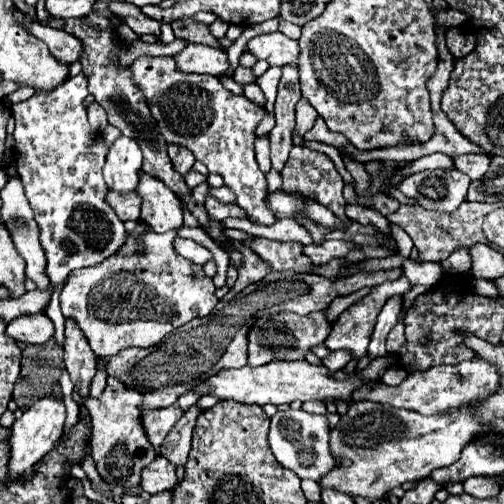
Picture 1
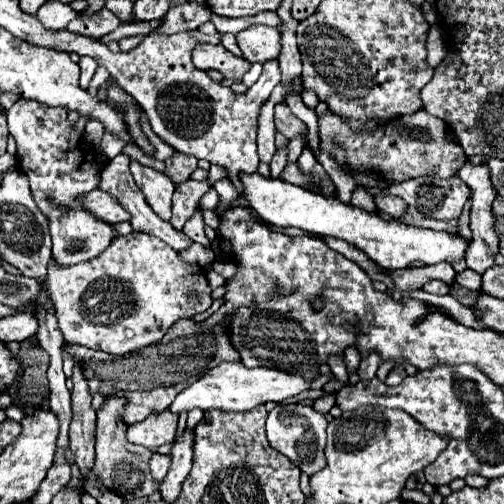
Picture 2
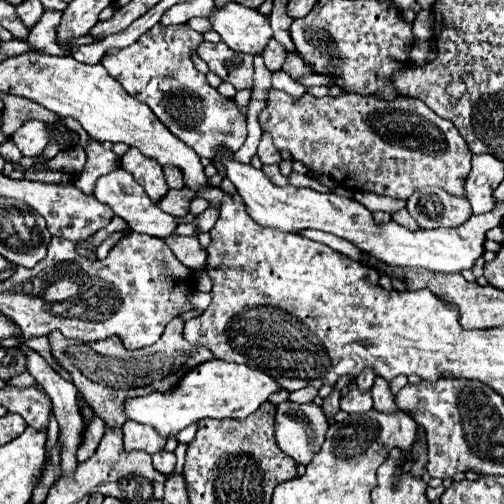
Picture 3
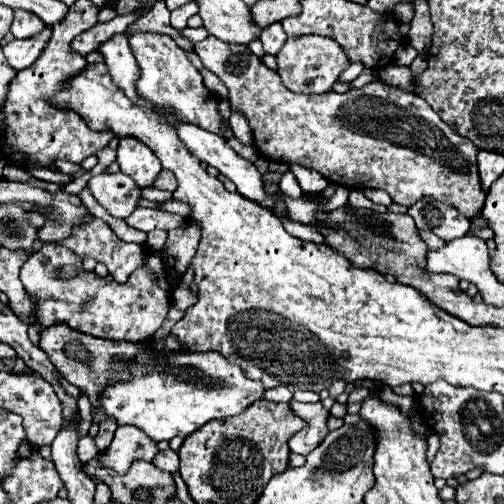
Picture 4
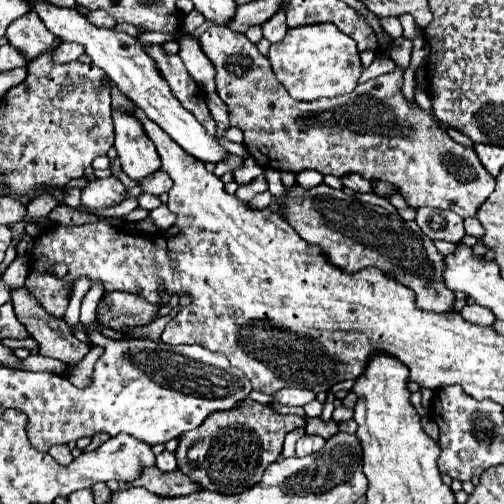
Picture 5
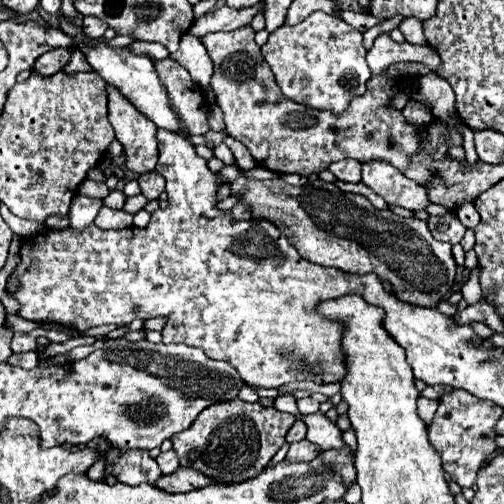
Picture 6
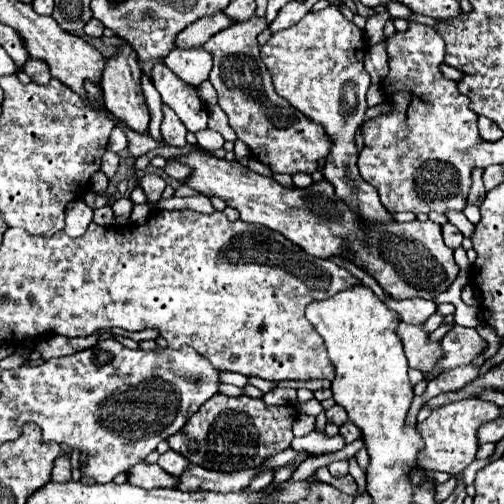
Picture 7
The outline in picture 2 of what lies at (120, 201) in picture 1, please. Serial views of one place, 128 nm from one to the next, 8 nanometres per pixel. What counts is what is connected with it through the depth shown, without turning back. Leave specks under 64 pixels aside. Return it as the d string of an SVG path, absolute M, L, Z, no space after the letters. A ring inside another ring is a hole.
M92 190L80 202L84 204L84 208L88 208L88 212L92 212L92 216L96 216L98 220L104 220L106 224L130 220L130 214L124 208L120 208L120 204L116 204L116 200L106 192Z

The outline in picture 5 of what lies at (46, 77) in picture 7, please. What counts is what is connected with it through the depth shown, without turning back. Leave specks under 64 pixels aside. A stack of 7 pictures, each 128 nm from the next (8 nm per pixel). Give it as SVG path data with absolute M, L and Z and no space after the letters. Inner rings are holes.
M62 42L54 52L52 58L56 60L56 64L68 64L78 60L78 56L84 54L84 48L80 44L72 44L72 42Z

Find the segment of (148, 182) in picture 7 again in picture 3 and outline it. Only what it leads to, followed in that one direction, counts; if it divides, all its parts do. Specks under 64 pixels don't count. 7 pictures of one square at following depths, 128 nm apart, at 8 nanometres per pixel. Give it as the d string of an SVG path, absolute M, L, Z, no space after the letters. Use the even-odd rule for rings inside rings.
M166 166L166 168L164 168L164 176L166 176L166 182L168 182L168 188L182 188L182 186L184 186L182 174L180 174L178 168Z

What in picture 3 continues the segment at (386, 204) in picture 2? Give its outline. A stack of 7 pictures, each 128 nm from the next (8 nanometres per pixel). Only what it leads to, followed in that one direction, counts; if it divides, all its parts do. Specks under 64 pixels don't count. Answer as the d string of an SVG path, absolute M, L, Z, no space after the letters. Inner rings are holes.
M404 208L402 212L396 212L396 214L392 214L392 218L394 218L394 222L398 222L398 224L402 224L404 228L408 228L408 230L420 230L418 226L416 226L416 220L408 214L408 210Z

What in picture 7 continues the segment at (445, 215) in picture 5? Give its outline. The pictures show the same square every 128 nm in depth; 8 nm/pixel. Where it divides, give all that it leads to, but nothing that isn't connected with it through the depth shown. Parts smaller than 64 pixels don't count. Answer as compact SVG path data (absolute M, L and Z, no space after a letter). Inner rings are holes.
M444 224L444 226L442 226L442 234L444 234L444 242L446 242L452 250L460 248L464 236L462 236L462 232L460 232L456 226L452 226L452 224Z

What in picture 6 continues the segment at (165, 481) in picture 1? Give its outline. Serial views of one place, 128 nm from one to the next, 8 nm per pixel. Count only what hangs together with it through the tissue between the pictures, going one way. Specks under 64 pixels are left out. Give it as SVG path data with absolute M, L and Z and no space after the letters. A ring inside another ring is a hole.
M172 450L162 452L162 454L156 458L156 462L158 462L158 466L160 466L162 474L172 474L172 472L176 472L176 468L180 468L178 456L176 456Z

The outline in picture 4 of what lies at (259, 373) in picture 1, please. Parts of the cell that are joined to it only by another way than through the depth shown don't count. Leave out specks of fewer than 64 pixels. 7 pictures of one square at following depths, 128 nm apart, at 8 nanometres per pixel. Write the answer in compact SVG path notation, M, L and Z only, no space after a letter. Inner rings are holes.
M142 348L136 358L128 362L112 360L112 366L126 366L130 380L108 382L104 386L98 406L92 406L92 422L100 424L104 418L114 418L118 426L136 426L154 442L172 440L174 436L186 438L208 420L240 414L264 394L258 380L246 378L242 368L230 364L220 352L158 352Z

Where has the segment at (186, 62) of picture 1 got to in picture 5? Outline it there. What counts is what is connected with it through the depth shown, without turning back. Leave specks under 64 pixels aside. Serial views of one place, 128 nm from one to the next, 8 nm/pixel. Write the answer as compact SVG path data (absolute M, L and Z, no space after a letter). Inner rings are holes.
M212 24L200 36L200 46L216 68L216 92L222 98L222 102L228 106L230 126L242 130L244 146L248 154L262 168L272 168L278 172L292 172L292 174L300 174L302 170L316 170L320 174L332 174L338 178L350 172L358 172L366 180L380 178L398 186L400 194L414 208L430 206L440 210L452 210L462 218L474 216L480 204L492 194L496 186L496 178L488 176L488 170L480 164L472 148L464 148L456 144L446 134L446 130L442 132L440 126L436 126L432 118L418 104L410 104L404 100L400 92L402 74L410 64L410 50L412 50L412 42L404 36L394 40L390 51L390 59L398 64L394 72L358 84L352 94L336 96L332 100L320 98L314 102L298 102L290 98L284 86L276 80L268 58L258 52L256 44L252 44L246 38L246 34L238 34L226 26Z

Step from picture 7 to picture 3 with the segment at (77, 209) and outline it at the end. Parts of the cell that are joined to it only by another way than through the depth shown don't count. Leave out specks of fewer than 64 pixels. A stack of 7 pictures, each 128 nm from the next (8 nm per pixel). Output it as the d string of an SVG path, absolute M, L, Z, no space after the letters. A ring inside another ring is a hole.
M118 168L106 176L100 176L98 182L96 182L96 188L94 188L94 196L108 204L112 208L112 212L120 218L124 218L128 224L130 224L130 230L134 232L142 232L142 234L150 234L150 236L156 236L156 238L166 238L172 234L172 230L176 228L176 220L174 216L162 212L150 198L148 194L144 192L144 188L140 188L140 184L136 184L136 180L132 178L130 172Z

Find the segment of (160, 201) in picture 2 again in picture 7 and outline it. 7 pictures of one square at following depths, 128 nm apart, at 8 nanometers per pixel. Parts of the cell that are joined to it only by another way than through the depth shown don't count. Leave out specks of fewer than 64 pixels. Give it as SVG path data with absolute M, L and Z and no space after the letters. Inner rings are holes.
M124 42L118 46L118 52L106 60L106 68L102 74L102 90L104 90L104 104L116 118L126 122L136 132L146 132L148 122L150 122L150 112L148 112L148 106L142 96L140 74L142 74L142 70L138 64L136 50L132 48L132 44Z

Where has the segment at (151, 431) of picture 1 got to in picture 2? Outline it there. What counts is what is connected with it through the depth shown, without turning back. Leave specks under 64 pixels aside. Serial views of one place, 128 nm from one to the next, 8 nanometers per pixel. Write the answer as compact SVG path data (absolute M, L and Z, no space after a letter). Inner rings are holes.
M160 412L156 416L148 416L142 422L128 426L126 438L130 444L140 444L150 450L156 450L162 444L174 442L178 418L172 412Z

